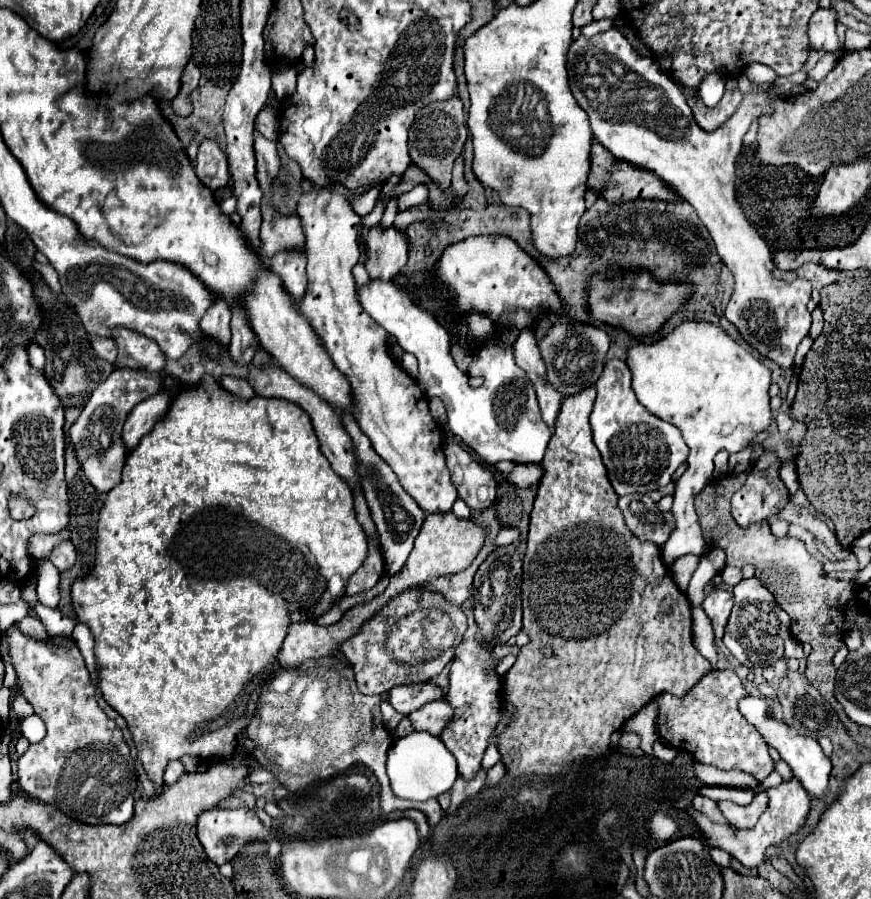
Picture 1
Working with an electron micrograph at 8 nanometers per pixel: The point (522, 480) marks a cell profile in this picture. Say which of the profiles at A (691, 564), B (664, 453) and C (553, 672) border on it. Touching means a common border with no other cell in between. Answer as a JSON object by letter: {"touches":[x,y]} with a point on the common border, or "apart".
{"A":"apart","B":"apart","C":{"touches":[542,475]}}

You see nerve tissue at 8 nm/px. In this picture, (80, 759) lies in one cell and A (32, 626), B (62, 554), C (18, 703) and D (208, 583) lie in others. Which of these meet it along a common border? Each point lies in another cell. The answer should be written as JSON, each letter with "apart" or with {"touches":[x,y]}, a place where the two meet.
{"A":{"touches":[31,637]},"B":"apart","C":{"touches":[27,700]},"D":{"touches":[134,756]}}

